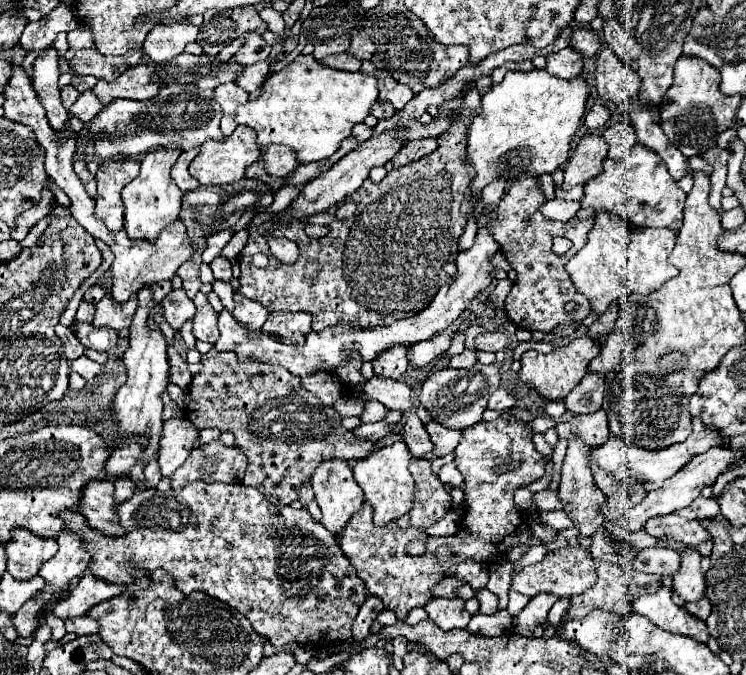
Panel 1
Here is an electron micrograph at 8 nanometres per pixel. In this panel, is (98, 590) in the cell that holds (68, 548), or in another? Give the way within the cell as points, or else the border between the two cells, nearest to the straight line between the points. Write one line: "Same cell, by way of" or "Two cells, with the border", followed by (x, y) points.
Two cells, with the border (52, 613), (54, 608), (64, 598), (67, 598), (67, 595), (70, 595), (73, 585), (76, 585), (77, 581), (88, 570)

